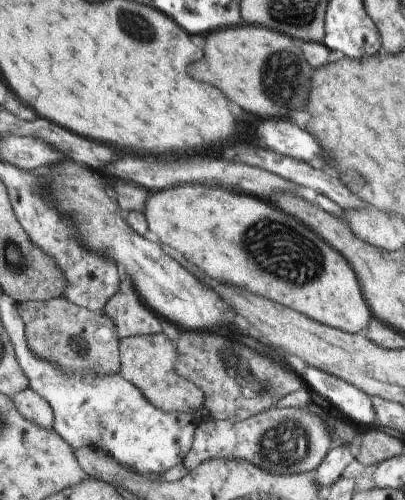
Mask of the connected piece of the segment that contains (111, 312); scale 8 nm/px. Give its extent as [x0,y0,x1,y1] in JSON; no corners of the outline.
[101,274,162,337]

